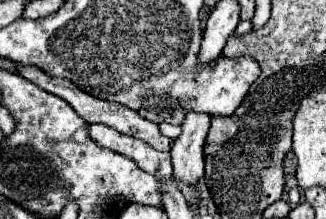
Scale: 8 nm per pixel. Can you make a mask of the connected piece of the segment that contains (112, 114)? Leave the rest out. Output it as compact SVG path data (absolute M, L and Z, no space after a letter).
M17 64L17 72L19 72L25 80L31 80L33 84L37 84L41 90L51 92L51 94L63 98L65 102L69 102L71 108L75 108L75 112L77 112L83 120L87 120L89 124L105 124L105 126L111 126L111 128L115 128L117 132L121 132L121 134L125 134L125 136L145 140L145 142L151 144L155 150L169 150L169 148L173 146L173 140L167 138L167 136L163 136L163 134L159 132L159 126L157 126L157 124L153 124L153 122L149 122L149 120L145 120L145 118L141 118L141 116L137 116L137 112L135 112L135 110L129 110L127 106L121 106L121 104L117 104L117 102L107 102L107 100L99 100L99 98L95 98L95 96L89 96L87 92L79 90L71 80L51 78L51 76L47 76L41 68L35 68L35 66Z

